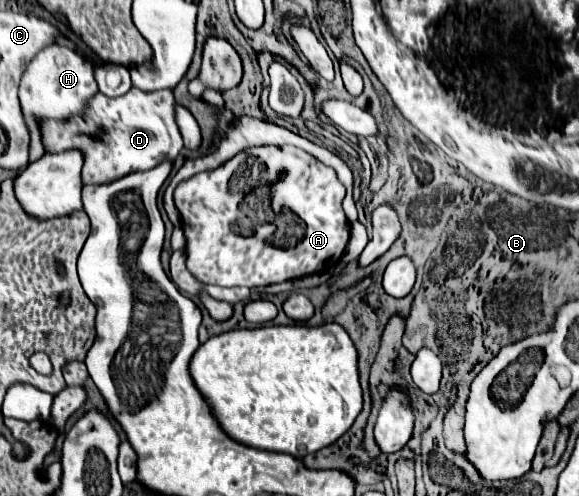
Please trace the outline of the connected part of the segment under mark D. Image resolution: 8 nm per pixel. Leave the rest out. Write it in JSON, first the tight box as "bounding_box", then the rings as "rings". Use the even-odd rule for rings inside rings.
{"bounding_box":[39,88,183,184],"rings":[[[131,88],[127,94],[117,98],[97,92],[87,100],[83,114],[75,114],[67,120],[39,120],[41,142],[45,152],[79,150],[83,156],[83,184],[107,184],[131,172],[149,170],[155,168],[155,164],[177,158],[183,148],[183,140],[175,128],[173,106],[175,98],[171,90],[143,92],[139,88]]]}

